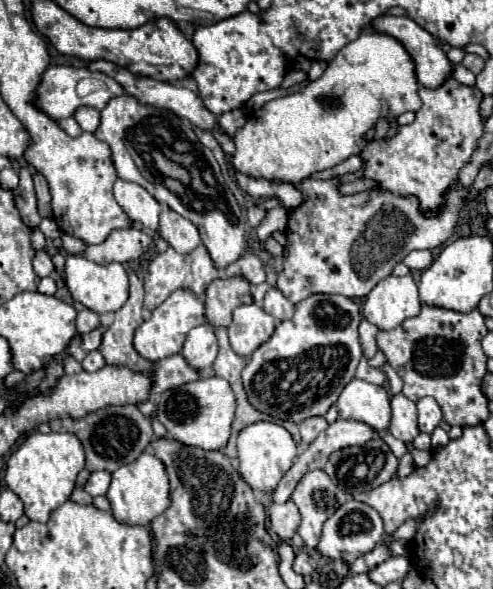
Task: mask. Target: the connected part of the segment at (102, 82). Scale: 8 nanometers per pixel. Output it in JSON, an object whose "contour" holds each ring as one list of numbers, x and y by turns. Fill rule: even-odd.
{"contour":[[48,66,30,102,38,110,42,110,48,118,62,120,72,116,78,106,92,106,100,110,104,108,104,104,108,104,108,100,122,94,124,94,124,88,102,72,90,72,88,68,72,68,72,66]]}

